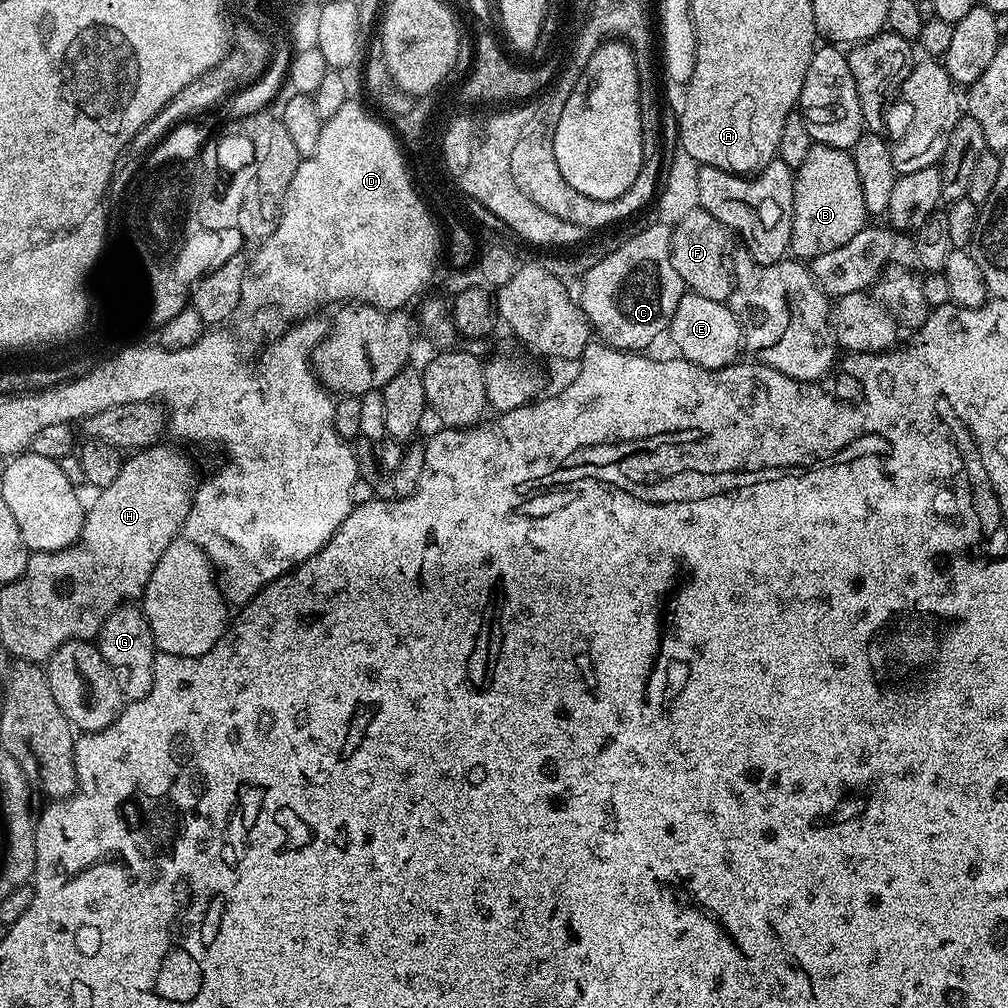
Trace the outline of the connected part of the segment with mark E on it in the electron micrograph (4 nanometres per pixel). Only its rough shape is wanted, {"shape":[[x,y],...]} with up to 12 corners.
{"shape":[[689,291],[670,337],[681,357],[727,368],[744,330],[727,303]]}

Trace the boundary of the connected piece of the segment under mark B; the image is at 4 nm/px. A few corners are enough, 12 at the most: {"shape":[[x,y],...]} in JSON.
{"shape":[[813,143],[794,172],[791,255],[869,220],[851,151]]}

